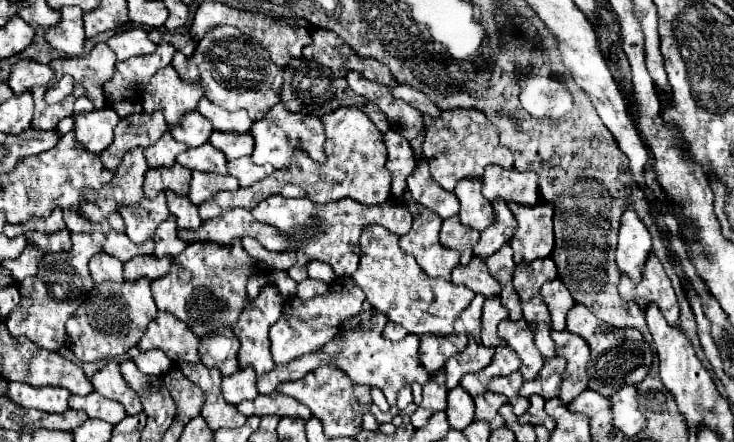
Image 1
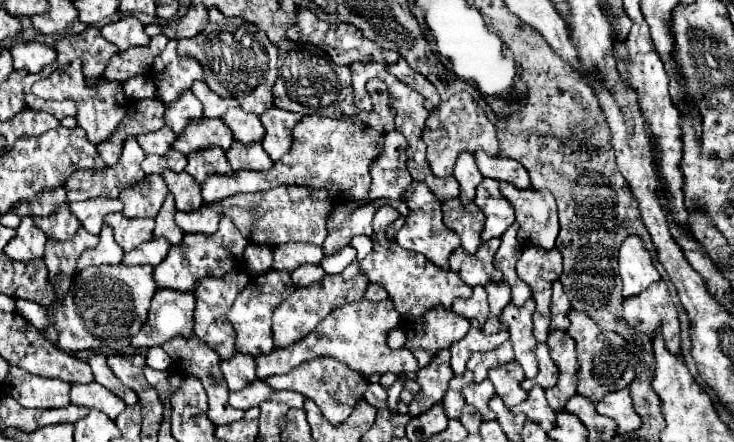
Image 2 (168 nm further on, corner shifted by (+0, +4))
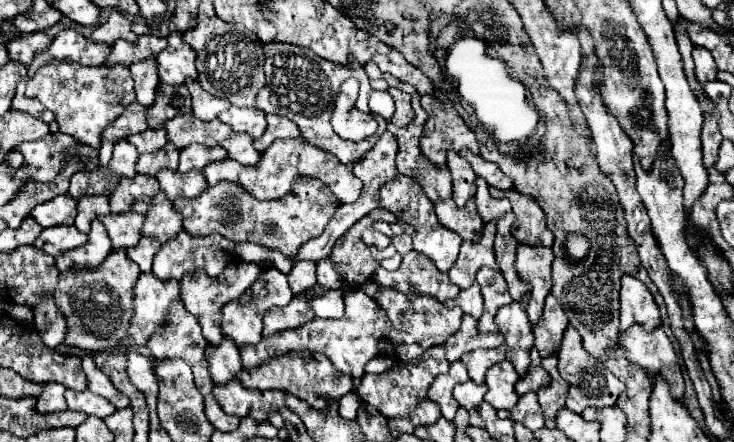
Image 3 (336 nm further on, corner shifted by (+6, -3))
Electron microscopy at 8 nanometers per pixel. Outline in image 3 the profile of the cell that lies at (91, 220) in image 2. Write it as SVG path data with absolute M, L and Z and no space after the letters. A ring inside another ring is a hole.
M106 195L84 197L84 199L78 201L78 215L76 215L74 227L80 233L88 233L92 219L96 219L98 215L106 215L106 213L110 213L110 209L108 209L108 197Z

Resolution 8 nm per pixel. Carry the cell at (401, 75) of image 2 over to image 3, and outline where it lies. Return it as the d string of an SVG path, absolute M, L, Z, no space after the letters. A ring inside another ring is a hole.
M392 49L388 55L378 55L378 53L374 53L374 55L372 55L372 61L374 61L384 73L394 75L394 77L400 79L402 83L414 85L420 95L432 95L432 93L434 93L434 83L432 83L422 71L418 71L414 65L410 65L410 63L402 57L402 53L398 53L396 49Z

